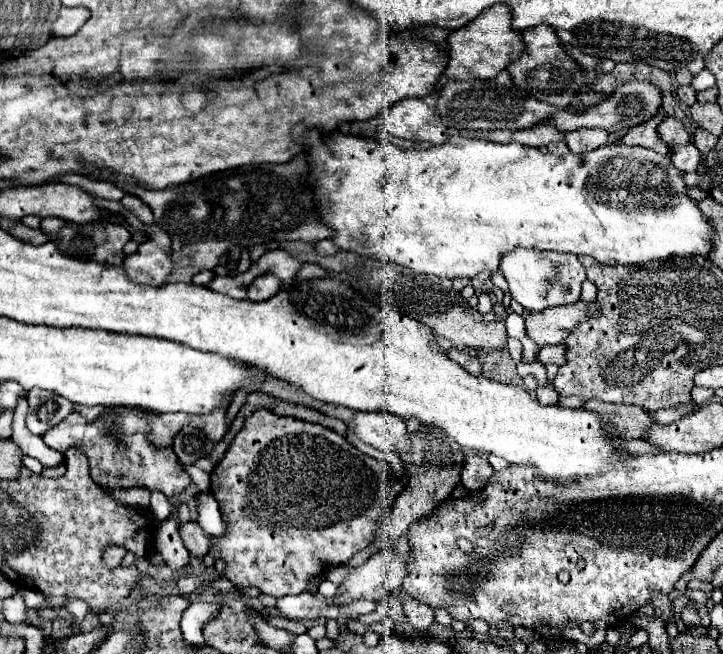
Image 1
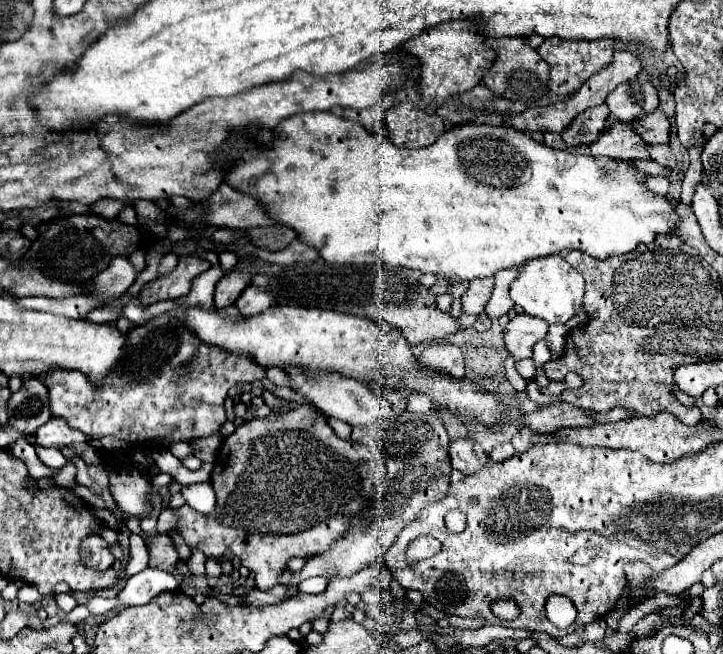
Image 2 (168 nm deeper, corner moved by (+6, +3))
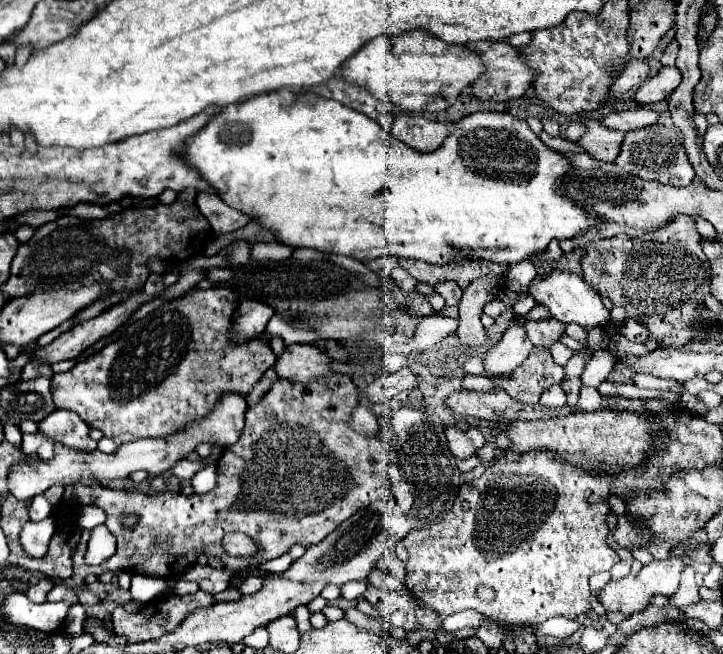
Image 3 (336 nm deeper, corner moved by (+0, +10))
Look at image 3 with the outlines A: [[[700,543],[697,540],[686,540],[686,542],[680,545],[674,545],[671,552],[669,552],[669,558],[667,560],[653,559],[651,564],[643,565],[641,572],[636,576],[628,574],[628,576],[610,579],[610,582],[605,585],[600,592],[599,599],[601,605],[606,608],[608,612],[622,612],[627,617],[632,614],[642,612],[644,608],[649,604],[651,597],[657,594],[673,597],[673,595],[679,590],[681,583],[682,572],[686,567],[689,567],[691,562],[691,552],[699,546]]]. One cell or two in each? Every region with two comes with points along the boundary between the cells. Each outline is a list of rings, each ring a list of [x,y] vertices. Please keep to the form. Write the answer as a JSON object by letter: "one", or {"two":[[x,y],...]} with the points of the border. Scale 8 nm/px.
{"A":"one"}

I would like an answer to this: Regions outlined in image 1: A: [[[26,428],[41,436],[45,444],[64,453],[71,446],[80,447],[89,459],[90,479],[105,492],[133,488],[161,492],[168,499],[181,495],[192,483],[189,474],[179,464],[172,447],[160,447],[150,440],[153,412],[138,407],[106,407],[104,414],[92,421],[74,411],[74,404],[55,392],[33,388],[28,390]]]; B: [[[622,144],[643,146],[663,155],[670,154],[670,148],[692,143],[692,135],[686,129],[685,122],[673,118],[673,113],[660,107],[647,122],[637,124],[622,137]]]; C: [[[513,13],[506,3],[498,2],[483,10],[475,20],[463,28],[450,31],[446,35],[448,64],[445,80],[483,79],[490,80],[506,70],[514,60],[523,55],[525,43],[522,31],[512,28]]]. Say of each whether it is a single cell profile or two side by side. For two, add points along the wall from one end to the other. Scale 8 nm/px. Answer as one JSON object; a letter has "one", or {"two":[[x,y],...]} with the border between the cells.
{"A":{"two":[[74,411],[57,423],[41,436]]},"B":{"two":[[669,112],[656,127],[658,135],[667,144],[669,149]]},"C":"one"}

